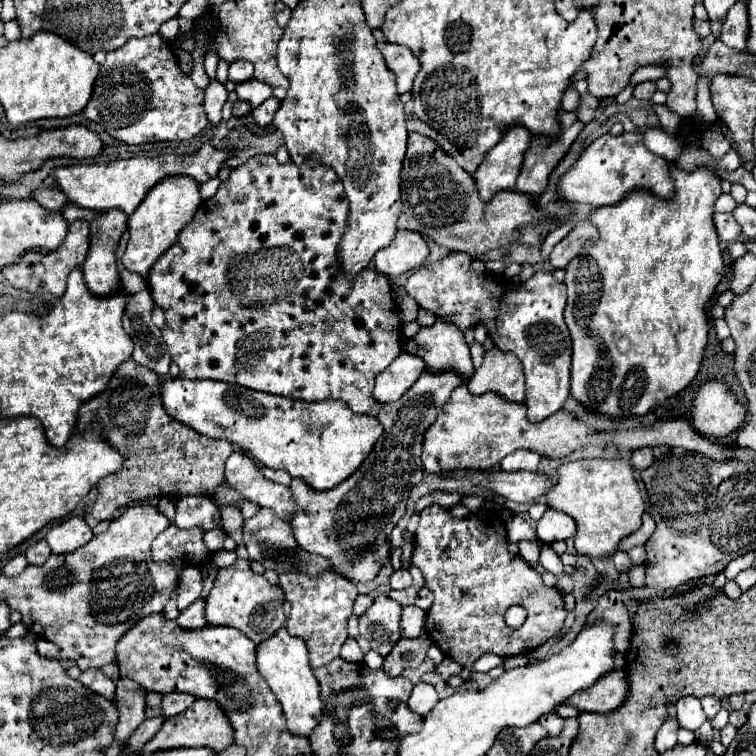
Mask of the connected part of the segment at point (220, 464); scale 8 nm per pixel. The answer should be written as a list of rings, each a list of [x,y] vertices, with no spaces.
[[[127,360],[113,374],[109,388],[85,402],[79,410],[77,432],[85,432],[91,424],[99,424],[105,432],[105,442],[125,458],[119,472],[101,478],[97,484],[99,494],[91,510],[95,520],[109,520],[129,502],[153,496],[213,496],[217,486],[225,482],[225,460],[235,452],[235,446],[227,440],[205,438],[189,426],[175,422],[175,418],[163,410],[159,380],[161,378],[145,366]]]

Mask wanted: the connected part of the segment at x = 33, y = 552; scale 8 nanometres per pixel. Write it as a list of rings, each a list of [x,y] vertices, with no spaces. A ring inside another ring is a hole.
[[[39,540],[39,542],[31,544],[31,546],[27,548],[27,552],[25,552],[27,562],[29,562],[29,564],[35,564],[35,566],[43,564],[43,562],[49,558],[49,554],[51,554],[51,550],[49,550],[49,546],[47,546],[45,540]]]

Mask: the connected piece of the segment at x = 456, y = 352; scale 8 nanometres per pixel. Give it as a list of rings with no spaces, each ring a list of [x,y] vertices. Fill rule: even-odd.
[[[437,320],[431,328],[421,328],[405,342],[405,350],[421,356],[429,372],[455,372],[467,382],[475,370],[461,330],[445,320]]]

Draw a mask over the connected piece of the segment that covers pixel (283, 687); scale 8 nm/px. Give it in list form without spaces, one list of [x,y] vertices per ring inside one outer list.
[[[281,628],[275,636],[257,646],[257,668],[283,706],[283,714],[287,718],[287,730],[295,736],[309,738],[315,726],[319,724],[319,718],[323,716],[323,702],[321,702],[319,682],[309,666],[309,654],[305,642],[289,636],[287,630]]]

